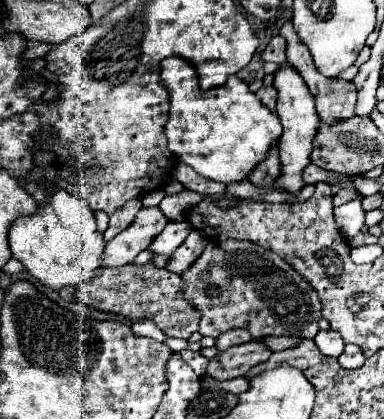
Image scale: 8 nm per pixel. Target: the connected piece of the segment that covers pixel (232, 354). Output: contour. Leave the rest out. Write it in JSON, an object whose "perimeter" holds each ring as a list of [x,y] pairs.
{"perimeter":[[[248,342],[240,346],[232,346],[226,352],[220,352],[216,358],[208,362],[206,374],[214,380],[230,380],[236,376],[246,376],[250,368],[262,364],[270,358],[270,350],[262,342]]]}

